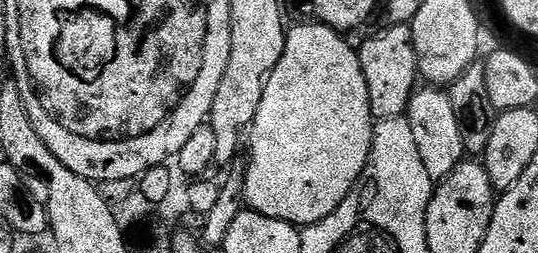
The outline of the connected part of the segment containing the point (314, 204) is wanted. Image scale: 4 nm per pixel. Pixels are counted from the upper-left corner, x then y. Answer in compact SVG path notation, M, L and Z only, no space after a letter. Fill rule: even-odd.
M312 23L313 25L297 25L288 30L285 35L285 50L283 59L271 71L271 79L267 79L267 87L263 87L263 103L259 103L259 111L255 111L255 119L247 134L247 160L249 170L246 175L245 205L254 213L262 213L271 219L286 221L298 227L314 225L339 207L343 199L355 188L357 181L361 177L361 172L365 169L365 164L371 151L373 142L373 127L375 118L371 111L371 103L367 95L367 79L363 79L363 67L357 58L358 50L348 45L346 38L333 29L330 25Z

